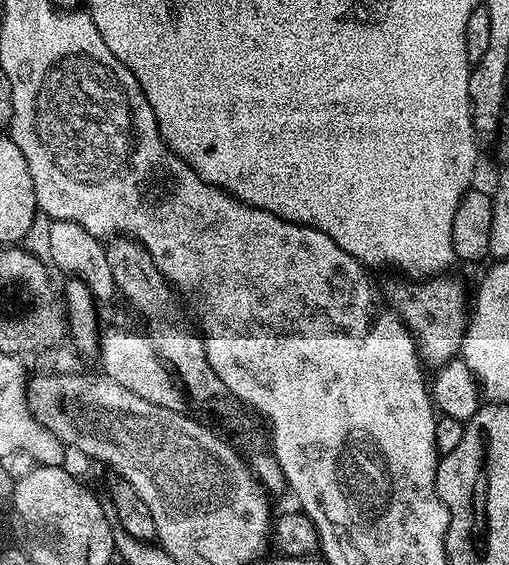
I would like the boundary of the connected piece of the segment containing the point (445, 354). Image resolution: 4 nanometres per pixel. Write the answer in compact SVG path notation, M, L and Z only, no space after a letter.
M438 275L410 283L401 279L398 285L389 289L389 301L401 321L409 328L410 335L417 342L417 351L426 366L440 367L454 360L460 354L465 338L465 326L471 316L470 306L465 306L465 289L453 275Z

